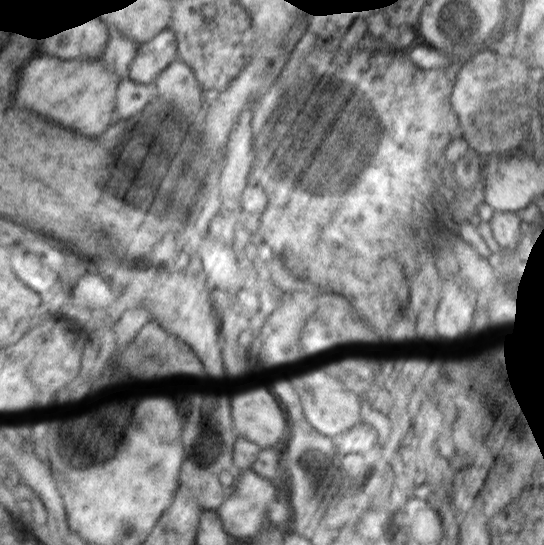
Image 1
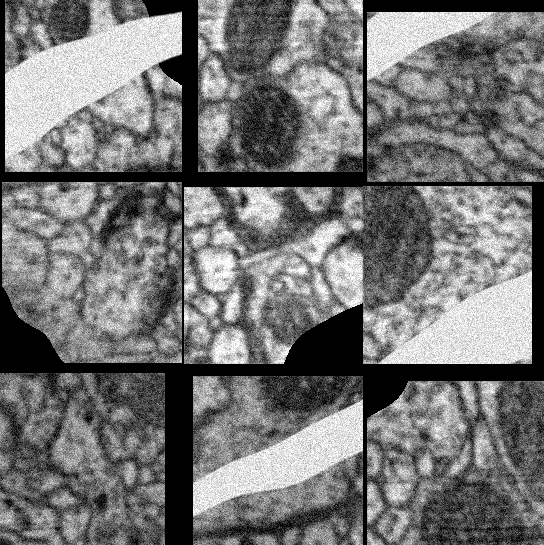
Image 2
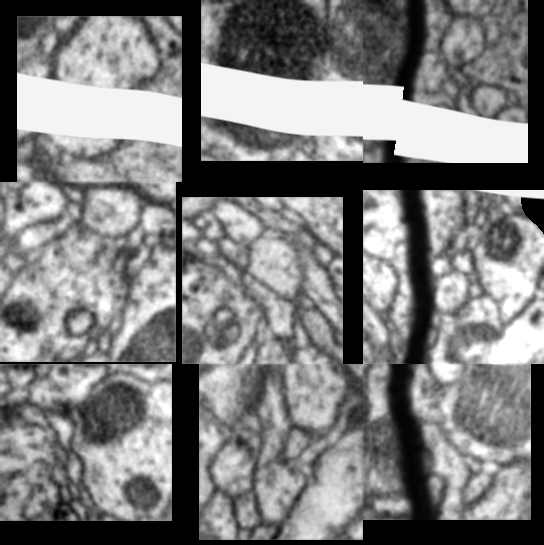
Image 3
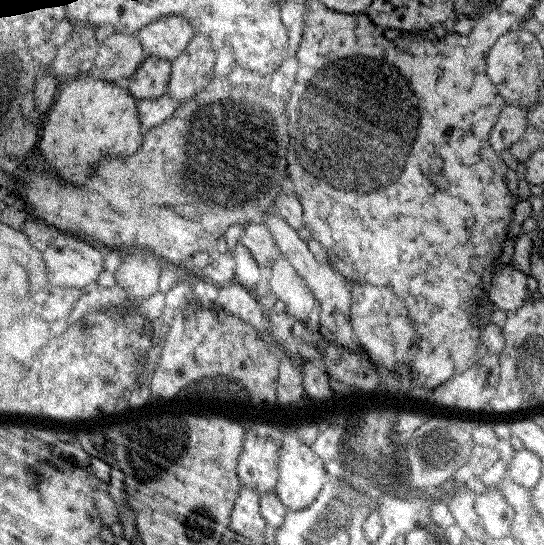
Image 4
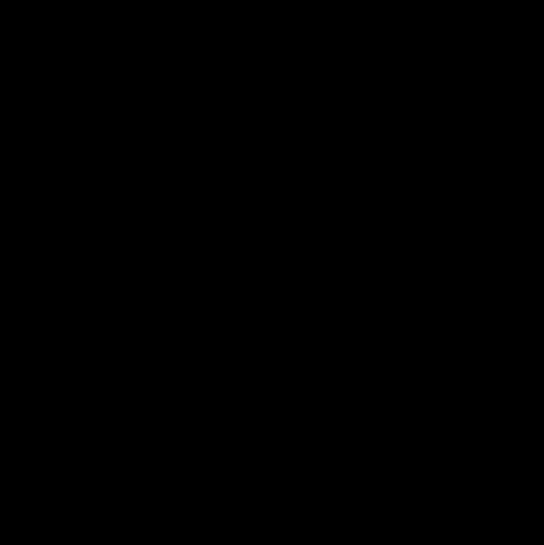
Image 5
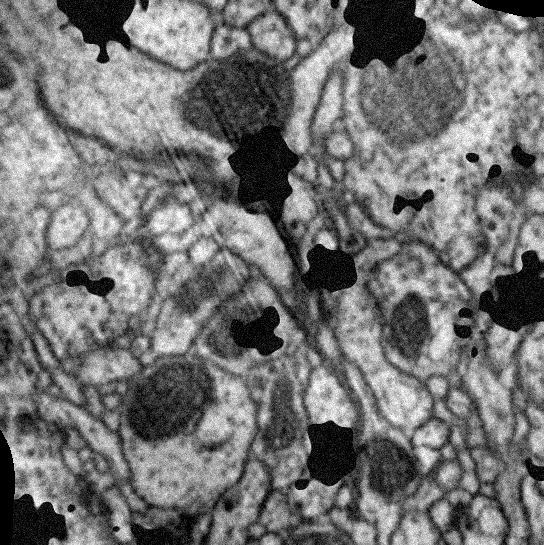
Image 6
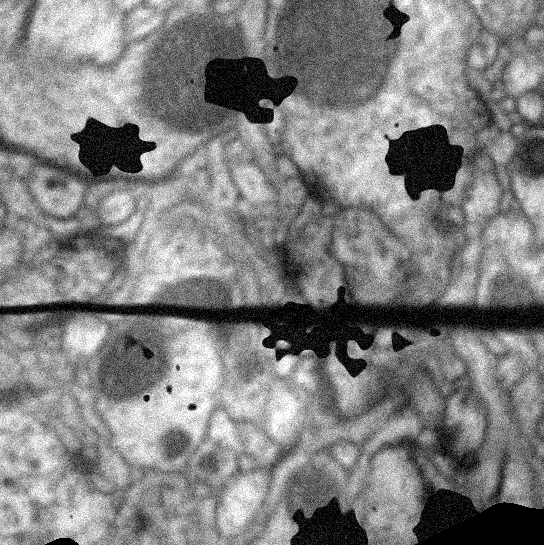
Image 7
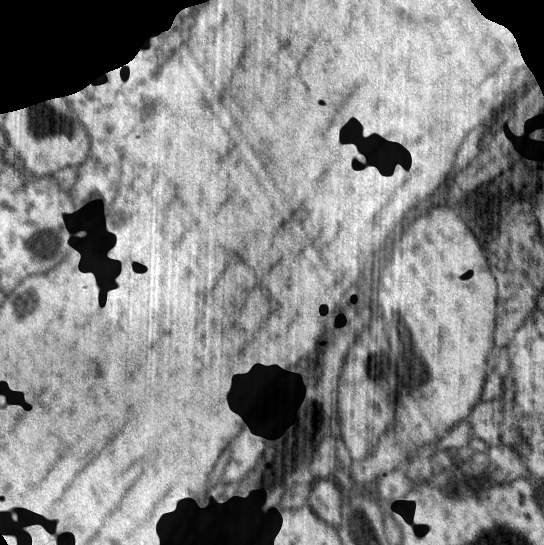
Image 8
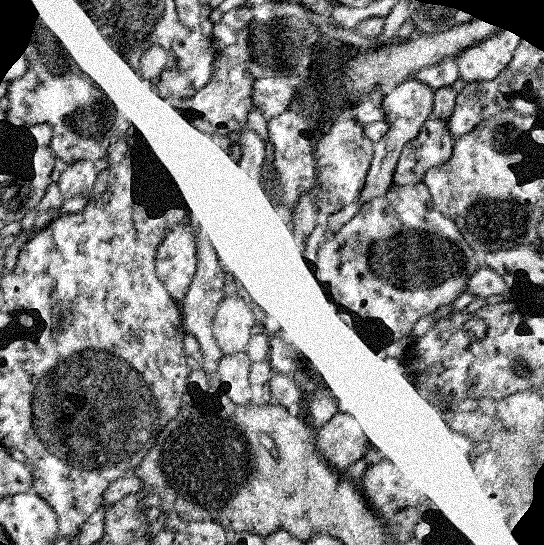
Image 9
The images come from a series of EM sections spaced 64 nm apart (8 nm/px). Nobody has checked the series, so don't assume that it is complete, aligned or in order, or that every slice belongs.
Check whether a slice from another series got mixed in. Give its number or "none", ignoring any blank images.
8

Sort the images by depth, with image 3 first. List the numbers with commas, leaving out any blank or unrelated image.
3, 9, 4, 2, 7, 1, 6

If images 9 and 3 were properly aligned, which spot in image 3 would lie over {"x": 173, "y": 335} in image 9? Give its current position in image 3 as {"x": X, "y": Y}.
{"x": 321, "y": 228}

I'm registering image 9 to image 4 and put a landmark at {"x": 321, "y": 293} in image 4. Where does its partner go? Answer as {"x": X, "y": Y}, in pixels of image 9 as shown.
{"x": 205, "y": 314}

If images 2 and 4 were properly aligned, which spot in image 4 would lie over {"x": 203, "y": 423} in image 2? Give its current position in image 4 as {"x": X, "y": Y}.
{"x": 103, "y": 153}

